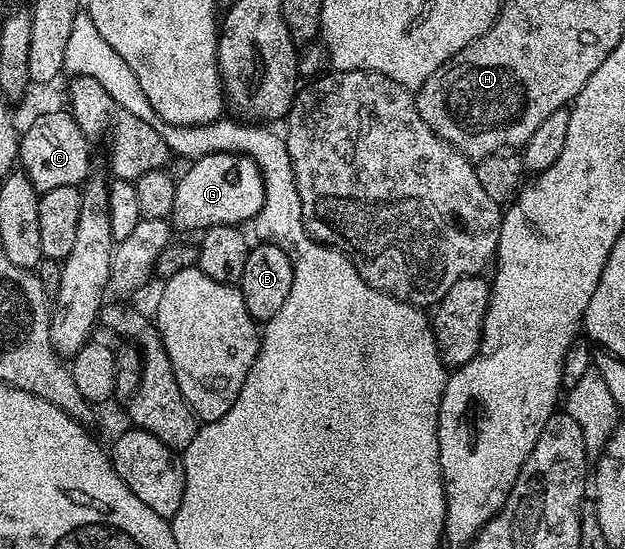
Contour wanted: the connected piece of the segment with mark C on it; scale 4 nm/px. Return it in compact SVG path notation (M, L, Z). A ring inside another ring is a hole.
M68 111L49 112L46 116L41 116L29 129L22 131L19 136L21 151L19 153L20 171L27 174L27 178L35 186L35 190L40 194L47 190L55 190L55 186L78 186L86 179L89 168L89 144L90 137L79 130L79 126L74 122Z

